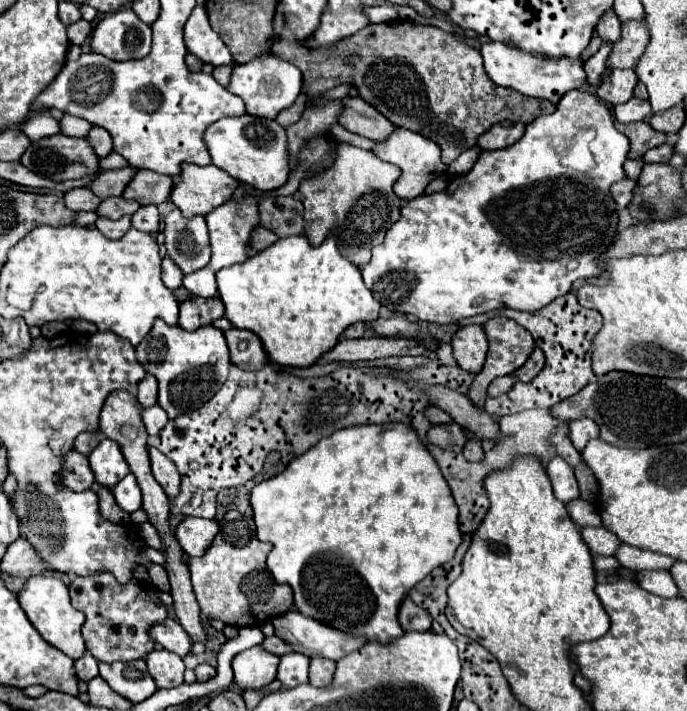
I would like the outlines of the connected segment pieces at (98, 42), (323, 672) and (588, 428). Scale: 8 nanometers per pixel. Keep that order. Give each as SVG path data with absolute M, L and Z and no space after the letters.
M131 8L107 14L91 34L91 48L113 60L145 58L151 50L151 28Z
M313 658L309 666L309 684L311 686L327 686L333 678L335 662L327 658Z
M579 418L579 420L571 420L569 422L569 436L571 436L571 442L575 444L575 448L581 452L581 448L593 440L593 438L599 438L599 428L593 420L589 418Z

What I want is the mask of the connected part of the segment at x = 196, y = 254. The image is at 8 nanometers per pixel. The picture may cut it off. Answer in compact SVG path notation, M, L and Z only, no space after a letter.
M179 208L165 216L165 246L183 274L195 272L211 258L209 232L203 216L185 218Z

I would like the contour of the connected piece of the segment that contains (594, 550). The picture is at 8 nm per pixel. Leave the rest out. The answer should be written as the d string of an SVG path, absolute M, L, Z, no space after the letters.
M581 528L581 538L589 546L591 554L613 556L621 546L621 540L607 528Z

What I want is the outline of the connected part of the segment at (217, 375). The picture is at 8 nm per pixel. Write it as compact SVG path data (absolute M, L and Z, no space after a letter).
M155 320L147 338L135 348L137 360L147 374L159 382L157 404L167 412L169 420L193 412L203 406L227 380L231 358L225 336L215 326L203 326L195 332L183 332L179 326L169 326L163 320Z

